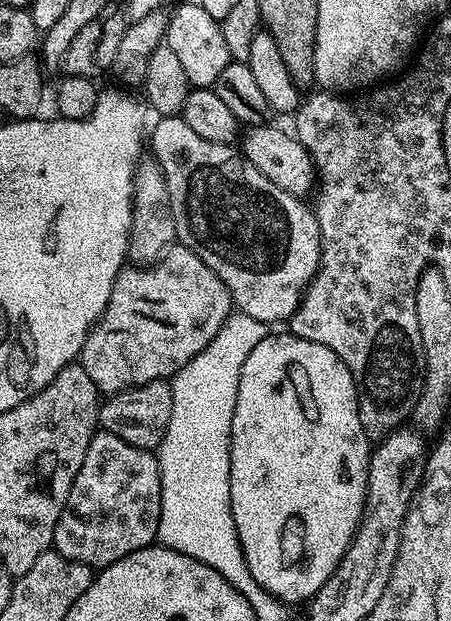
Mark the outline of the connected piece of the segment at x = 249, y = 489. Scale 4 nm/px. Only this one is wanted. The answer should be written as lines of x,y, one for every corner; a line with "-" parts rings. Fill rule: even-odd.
270,333
262,341
258,341
258,345
254,345
254,350
250,352
250,357
246,357
246,365
242,365
242,373
238,377
238,401
234,405
230,445
230,505
234,529
238,529
238,541
242,545
250,577
254,577
254,581
258,581
258,585
262,585
262,589
266,589
266,593
270,593
275,599
289,605
304,605
316,596
318,589
322,589
326,581
330,581
350,541
356,536
366,501
370,440
362,429
362,417
358,417
358,393
350,369
346,369
344,362
330,349
326,349
326,345
306,341
291,333
283,334

